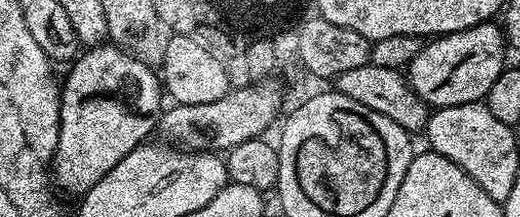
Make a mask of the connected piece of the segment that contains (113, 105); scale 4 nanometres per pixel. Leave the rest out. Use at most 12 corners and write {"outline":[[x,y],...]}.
{"outline":[[85,48],[60,90],[50,177],[83,195],[151,138],[153,66]]}

